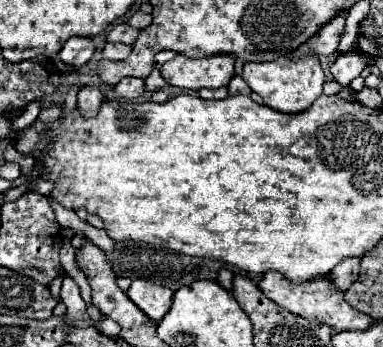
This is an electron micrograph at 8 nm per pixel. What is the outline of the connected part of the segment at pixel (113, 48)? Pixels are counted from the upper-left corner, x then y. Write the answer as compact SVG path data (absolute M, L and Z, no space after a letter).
M106 43L106 47L102 49L104 59L126 59L130 53L132 53L132 47L124 43Z

